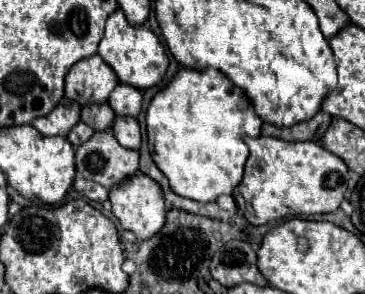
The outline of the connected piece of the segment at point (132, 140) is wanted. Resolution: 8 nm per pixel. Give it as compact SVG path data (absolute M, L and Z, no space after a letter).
M116 115L112 123L112 133L116 135L120 145L128 149L140 149L142 137L140 137L140 127L136 119L124 119L122 115Z

